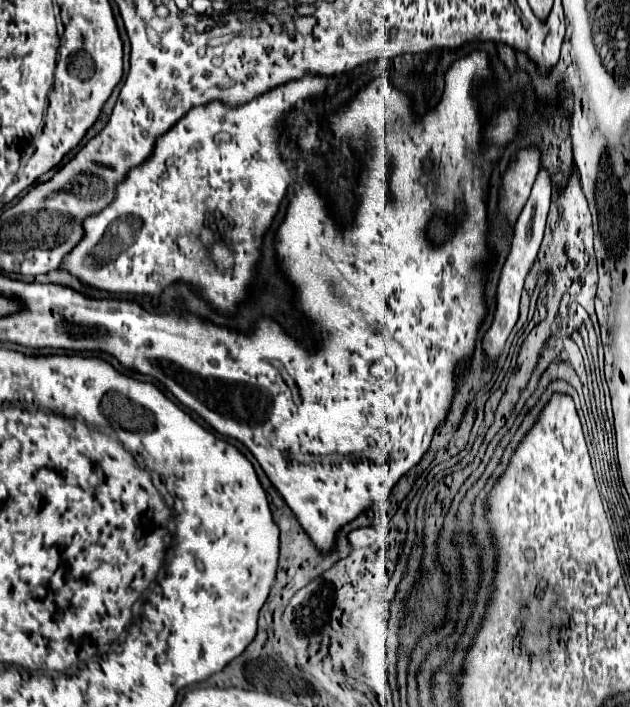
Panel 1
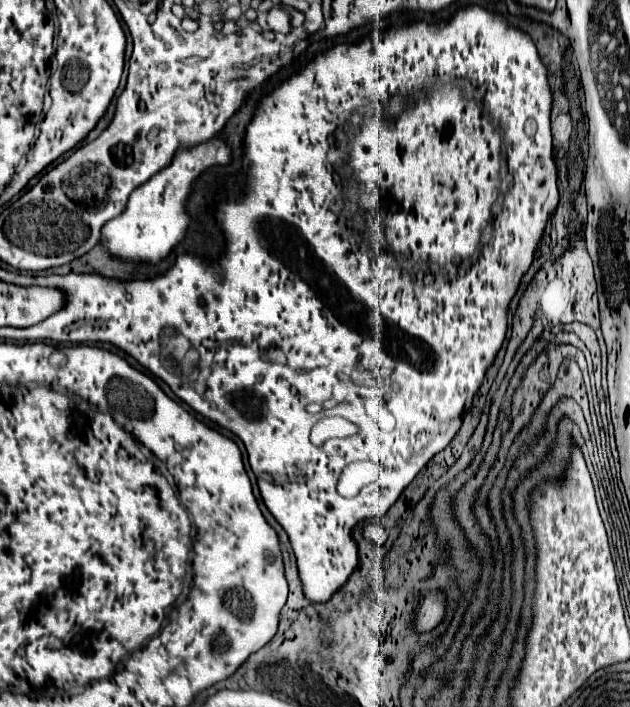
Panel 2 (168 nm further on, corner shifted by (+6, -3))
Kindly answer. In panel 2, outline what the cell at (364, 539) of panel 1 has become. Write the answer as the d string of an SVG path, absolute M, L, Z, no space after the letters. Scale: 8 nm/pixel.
M370 522L366 528L364 528L364 534L368 540L372 540L374 544L378 546L384 546L386 544L386 530L382 524L376 524L376 522Z

